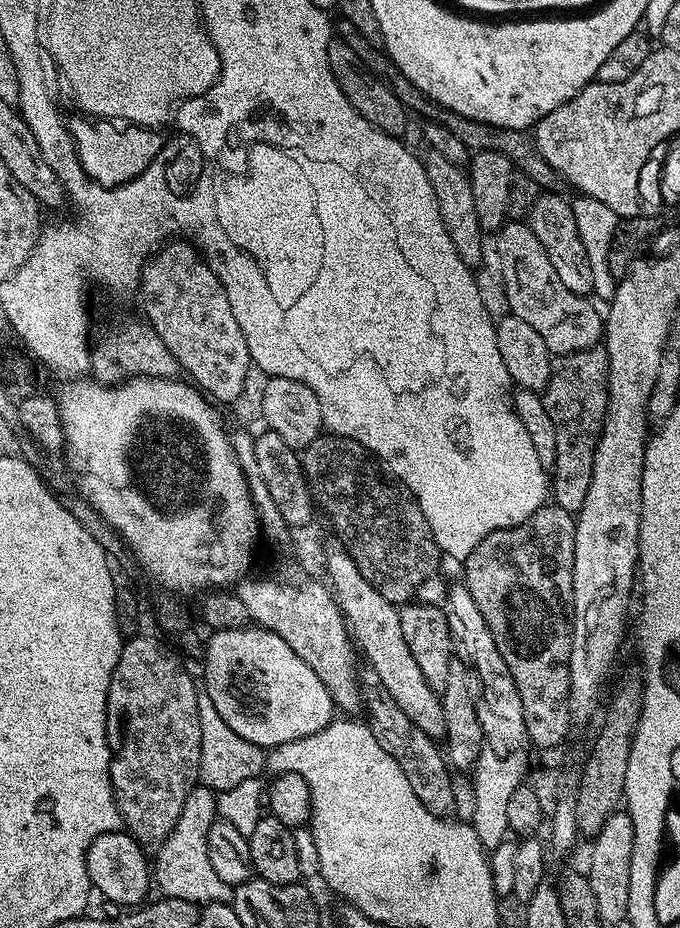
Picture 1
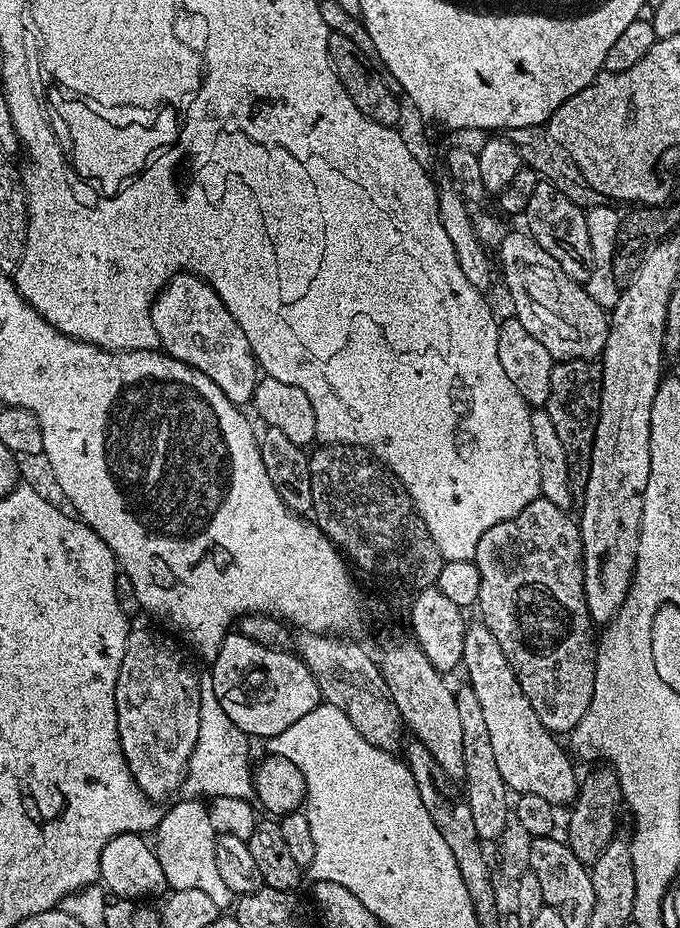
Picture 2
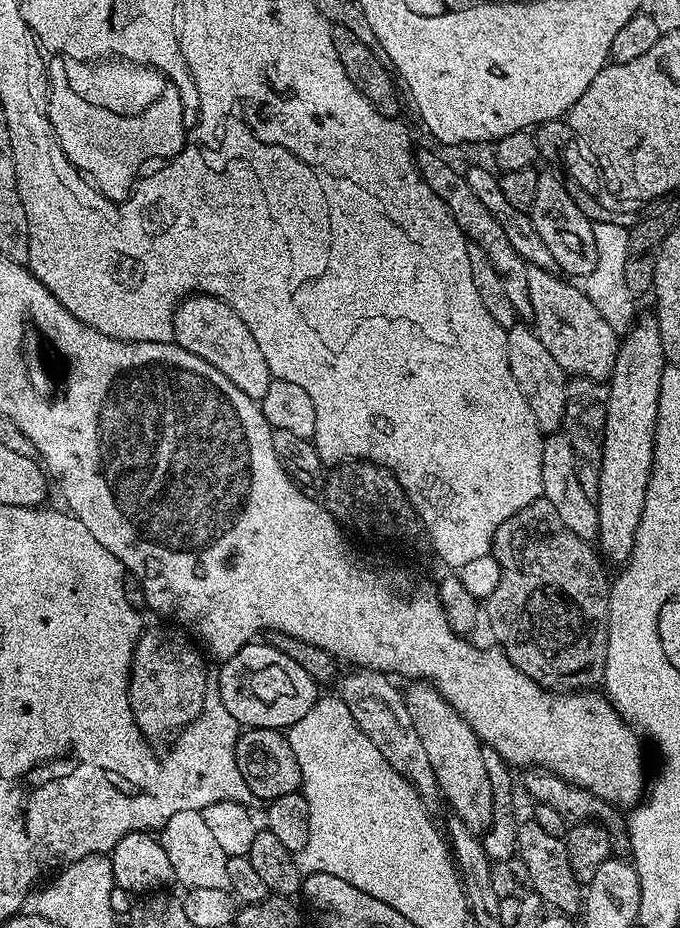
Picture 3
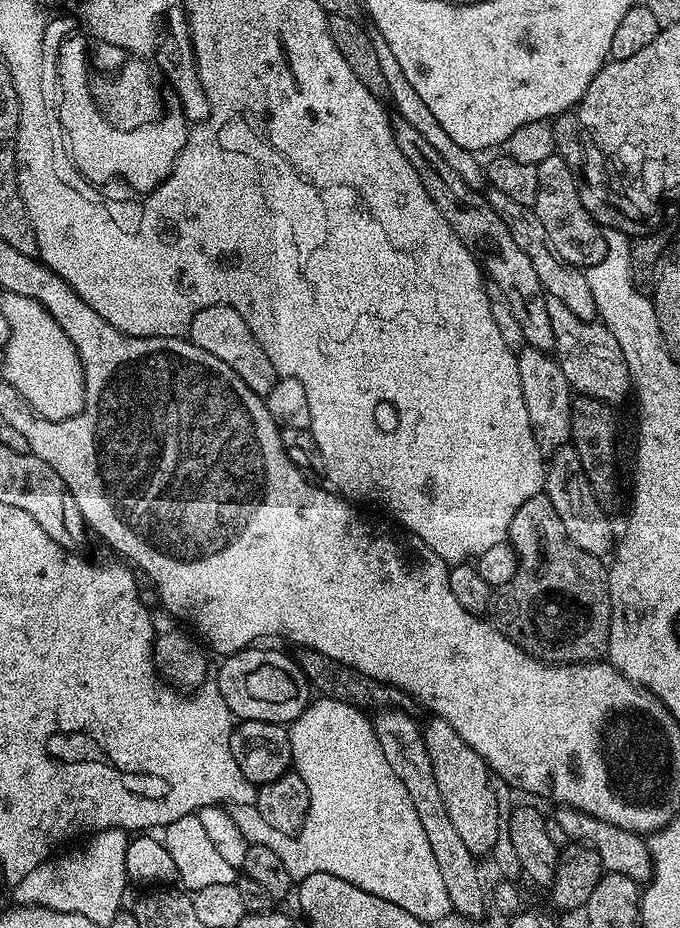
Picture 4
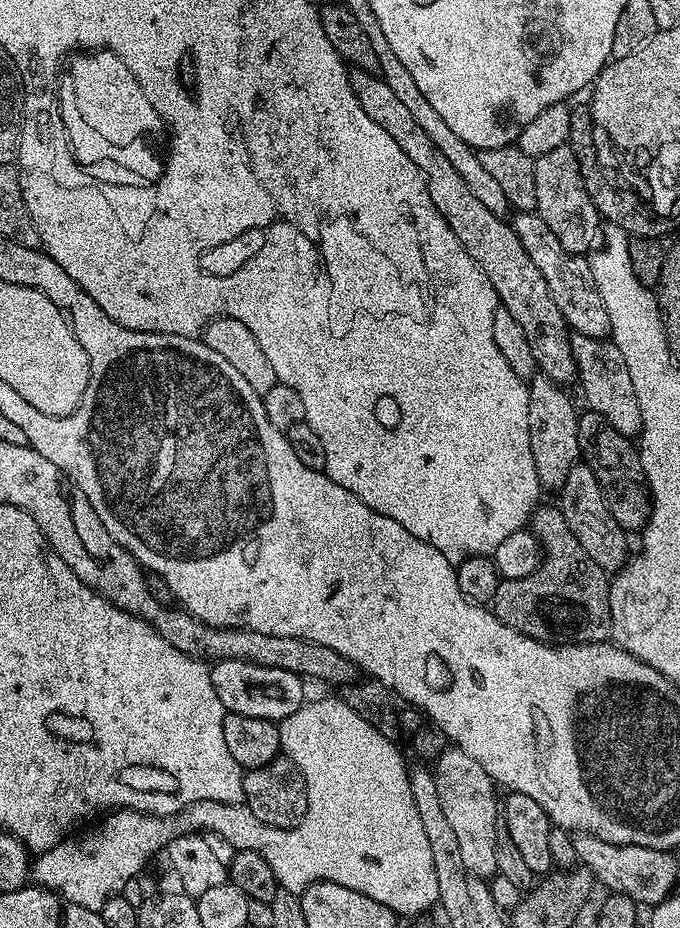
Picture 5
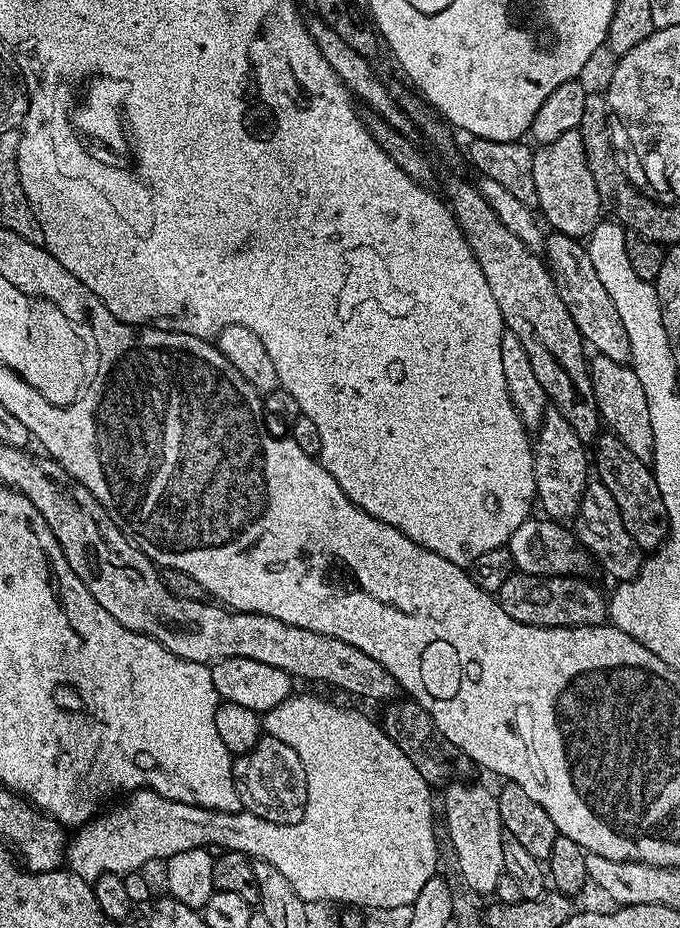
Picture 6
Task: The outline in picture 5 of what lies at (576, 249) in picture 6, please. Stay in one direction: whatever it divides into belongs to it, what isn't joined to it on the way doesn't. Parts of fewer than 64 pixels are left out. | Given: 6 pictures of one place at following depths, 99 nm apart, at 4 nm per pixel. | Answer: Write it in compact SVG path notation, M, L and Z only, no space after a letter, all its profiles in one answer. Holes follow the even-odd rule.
M516 212L510 223L514 234L518 234L522 242L522 250L530 254L534 266L538 266L542 278L546 278L546 286L550 286L550 298L554 298L554 306L562 310L562 318L569 329L577 336L605 339L610 333L610 314L606 314L606 302L602 302L602 294L598 294L598 286L594 286L589 257L566 251L554 235L554 230L550 230L550 226L546 226L546 222L542 222L536 212Z

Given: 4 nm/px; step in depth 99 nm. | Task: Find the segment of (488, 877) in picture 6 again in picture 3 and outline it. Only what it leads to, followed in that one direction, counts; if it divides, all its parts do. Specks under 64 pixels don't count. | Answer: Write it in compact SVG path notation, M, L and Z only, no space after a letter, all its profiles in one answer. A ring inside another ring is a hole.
M412 682L403 689L406 710L410 710L410 722L414 722L414 730L426 754L430 757L430 766L434 766L434 778L438 778L438 786L443 803L449 804L451 815L457 816L472 832L483 834L487 832L492 821L492 791L490 790L490 778L486 778L486 762L482 762L481 742L474 734L474 730L442 698L442 694L433 684L427 682Z

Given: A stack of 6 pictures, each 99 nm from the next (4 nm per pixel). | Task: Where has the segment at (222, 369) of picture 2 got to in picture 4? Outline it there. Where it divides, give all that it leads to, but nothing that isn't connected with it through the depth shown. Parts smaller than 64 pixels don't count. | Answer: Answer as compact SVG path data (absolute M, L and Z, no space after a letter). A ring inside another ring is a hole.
M228 304L206 306L194 314L186 336L194 346L198 346L198 350L206 350L206 354L214 354L214 358L226 362L226 366L230 366L230 370L234 370L234 374L238 374L238 378L242 378L242 382L254 390L254 394L266 398L270 390L274 390L278 379L274 362L266 358L264 346L258 342L258 338L254 338L254 334L250 334L250 326L246 326L238 310Z

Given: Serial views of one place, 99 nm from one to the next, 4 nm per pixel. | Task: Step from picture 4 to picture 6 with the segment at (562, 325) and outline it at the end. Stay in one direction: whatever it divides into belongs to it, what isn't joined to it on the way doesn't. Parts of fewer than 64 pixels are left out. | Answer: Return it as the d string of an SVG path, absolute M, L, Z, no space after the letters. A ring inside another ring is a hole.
M596 354L591 357L588 373L594 386L594 398L601 421L610 427L611 435L618 437L635 456L645 462L654 454L654 429L650 427L650 410L646 407L646 393L631 363L614 362L614 358Z

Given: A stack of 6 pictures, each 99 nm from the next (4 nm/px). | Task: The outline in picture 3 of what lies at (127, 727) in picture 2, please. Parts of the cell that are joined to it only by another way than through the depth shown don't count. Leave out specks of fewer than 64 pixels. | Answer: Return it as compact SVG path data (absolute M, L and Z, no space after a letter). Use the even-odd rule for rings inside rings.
M145 627L141 631L128 675L132 717L141 733L152 742L163 736L175 737L184 725L193 724L209 699L208 668L204 665L201 649L179 627L168 627L172 628Z

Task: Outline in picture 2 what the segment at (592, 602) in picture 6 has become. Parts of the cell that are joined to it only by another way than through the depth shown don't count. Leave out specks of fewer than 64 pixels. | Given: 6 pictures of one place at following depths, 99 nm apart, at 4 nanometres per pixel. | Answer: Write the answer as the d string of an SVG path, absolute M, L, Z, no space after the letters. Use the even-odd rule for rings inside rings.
M537 498L526 506L514 518L490 526L478 546L474 563L480 575L478 598L475 607L480 608L479 619L498 638L502 654L510 662L522 686L522 694L534 706L534 714L553 734L567 734L578 726L582 714L594 698L594 670L596 653L594 651L594 625L588 616L588 607L584 601L584 555L580 541L580 526L575 519L568 517L565 509L554 506L554 502Z

